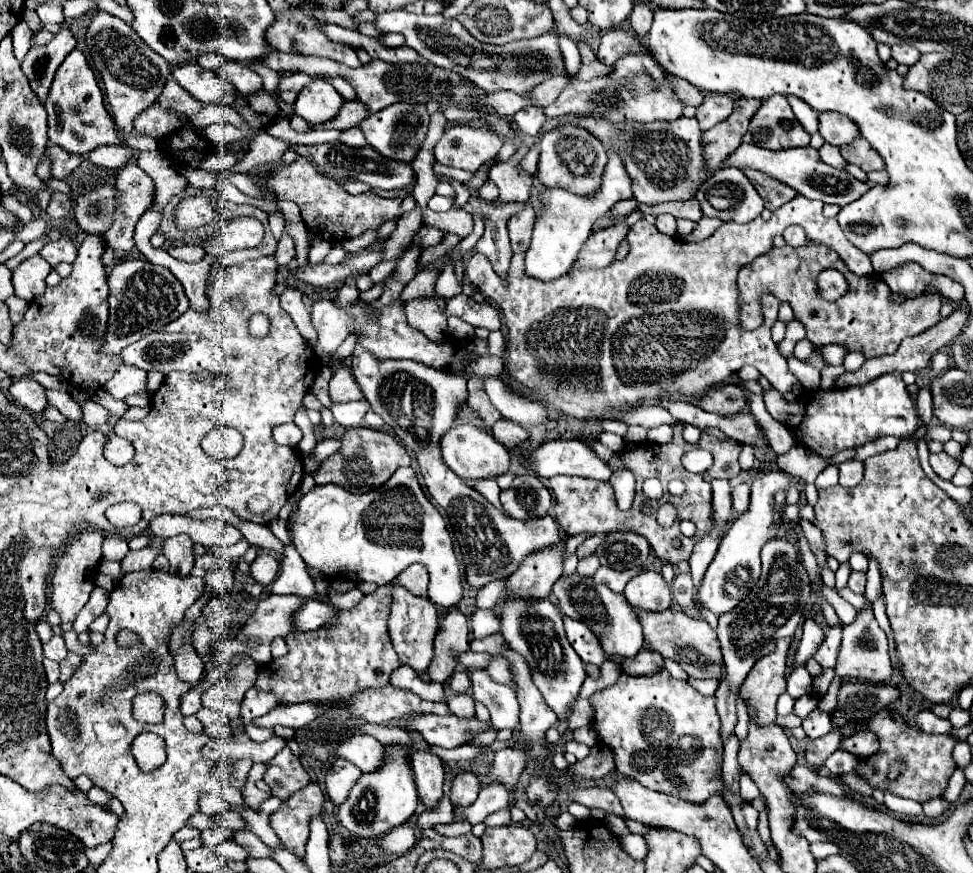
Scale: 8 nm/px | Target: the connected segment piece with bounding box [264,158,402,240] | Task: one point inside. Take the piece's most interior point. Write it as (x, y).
(337, 214)

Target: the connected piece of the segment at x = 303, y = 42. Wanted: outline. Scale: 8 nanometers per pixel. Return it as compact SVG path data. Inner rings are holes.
M294 6L290 10L284 10L284 12L276 12L274 14L274 26L270 26L270 30L266 32L266 40L270 42L272 48L280 50L280 52L298 52L298 54L318 54L318 56L326 56L334 62L340 62L340 64L346 64L350 68L356 68L360 66L360 60L354 52L352 46L348 44L340 44L340 42L332 42L326 38L326 34L320 30L322 24L326 24L324 20L318 20L316 16L312 16L304 6Z

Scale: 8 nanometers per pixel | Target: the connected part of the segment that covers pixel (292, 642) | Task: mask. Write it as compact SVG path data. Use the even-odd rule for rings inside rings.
M392 584L380 586L352 610L340 610L334 626L316 632L288 634L284 638L288 654L260 666L256 688L274 692L284 698L284 704L298 704L306 700L346 700L360 690L388 684L390 674L400 666L386 626L392 602L390 592Z

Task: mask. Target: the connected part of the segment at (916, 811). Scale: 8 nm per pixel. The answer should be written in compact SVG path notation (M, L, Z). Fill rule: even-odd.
M884 792L886 794L886 808L894 814L900 814L900 816L910 816L910 818L918 818L918 816L924 816L922 812L922 804L914 802L914 800L906 800L906 798L898 798L894 796L892 792Z

